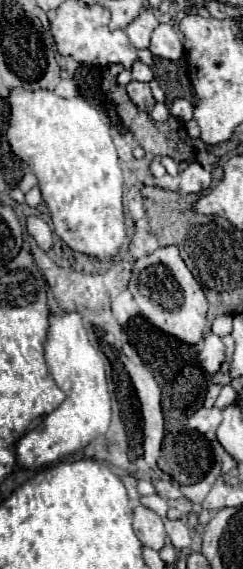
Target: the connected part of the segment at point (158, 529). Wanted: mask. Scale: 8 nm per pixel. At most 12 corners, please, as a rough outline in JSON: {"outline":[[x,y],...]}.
{"outline":[[142,505],[134,531],[142,545],[160,551],[166,543],[162,519]]}

